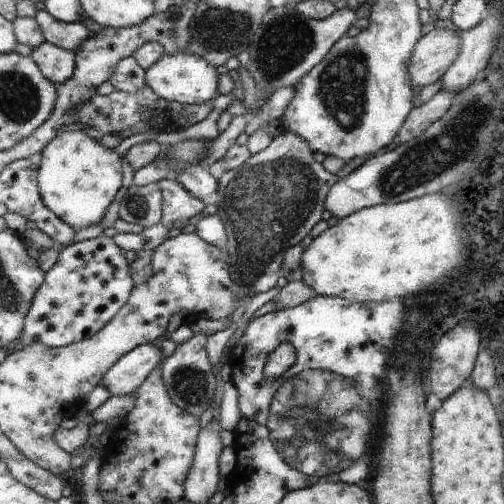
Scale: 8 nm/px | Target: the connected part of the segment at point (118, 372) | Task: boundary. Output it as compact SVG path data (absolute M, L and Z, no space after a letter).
M158 343L139 346L105 374L102 384L111 397L133 395L164 359Z

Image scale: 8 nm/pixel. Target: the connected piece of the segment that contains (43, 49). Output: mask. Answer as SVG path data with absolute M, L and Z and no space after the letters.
M45 42L33 50L30 56L42 74L56 85L67 83L76 74L76 54L73 51Z

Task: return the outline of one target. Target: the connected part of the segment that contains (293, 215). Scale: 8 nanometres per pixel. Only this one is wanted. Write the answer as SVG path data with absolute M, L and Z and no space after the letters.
M283 132L283 134L273 137L267 147L258 153L250 155L241 166L226 170L221 177L216 180L216 194L219 198L215 204L217 210L216 215L219 217L219 220L221 220L221 224L223 224L225 234L227 235L225 250L228 252L229 276L231 282L234 283L232 290L233 294L237 296L237 302L242 302L241 300L245 300L245 298L251 298L255 296L255 294L265 292L275 286L278 273L275 273L275 268L273 268L275 264L273 264L271 260L273 260L275 256L281 256L289 246L301 242L304 236L308 234L310 228L320 220L321 213L323 212L323 200L325 200L329 188L331 188L333 183L336 183L337 180L339 180L339 178L337 178L336 175L325 171L321 163L313 158L313 152L311 152L309 146L305 144L305 140L299 138L296 134L291 134L291 132Z

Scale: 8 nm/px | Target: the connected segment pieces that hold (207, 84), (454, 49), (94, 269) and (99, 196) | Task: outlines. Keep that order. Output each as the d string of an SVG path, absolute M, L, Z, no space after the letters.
M185 53L165 54L157 64L146 71L147 84L171 102L189 106L212 100L216 95L217 76L215 67L204 58Z
M438 25L415 42L407 71L412 88L421 89L440 80L443 73L453 64L459 52L457 32Z
M101 234L96 239L63 248L59 261L46 274L46 282L34 299L19 340L25 346L41 342L56 348L94 338L100 333L129 302L136 285L125 251L112 237Z
M82 131L59 134L42 152L38 182L45 205L77 229L98 225L123 188L123 156Z

